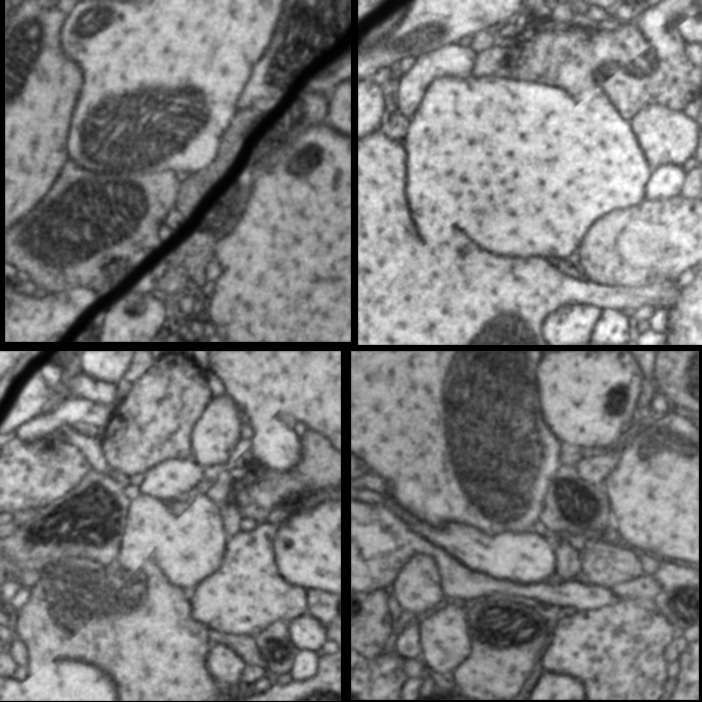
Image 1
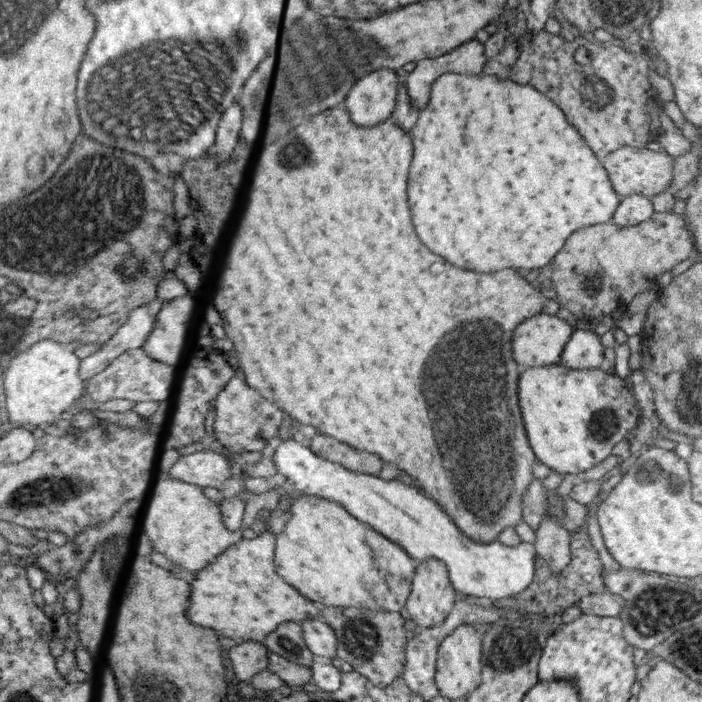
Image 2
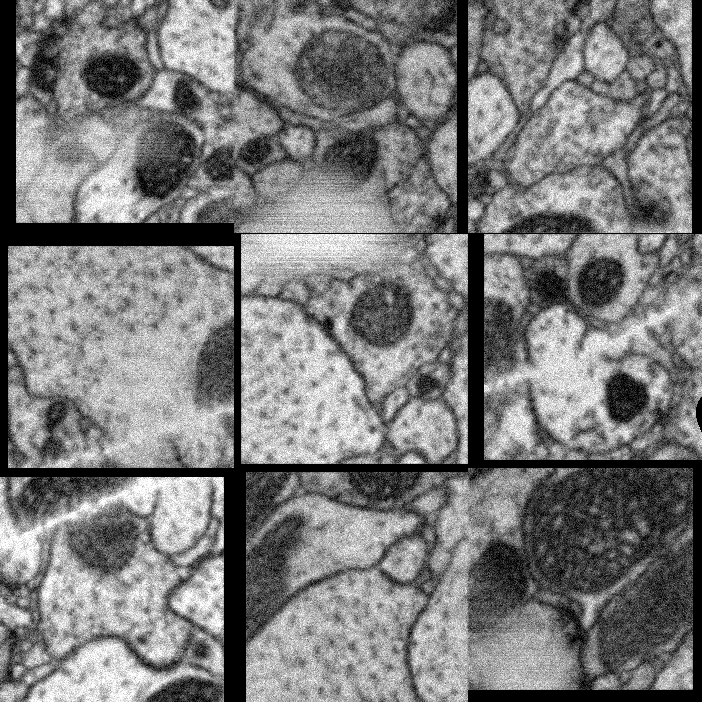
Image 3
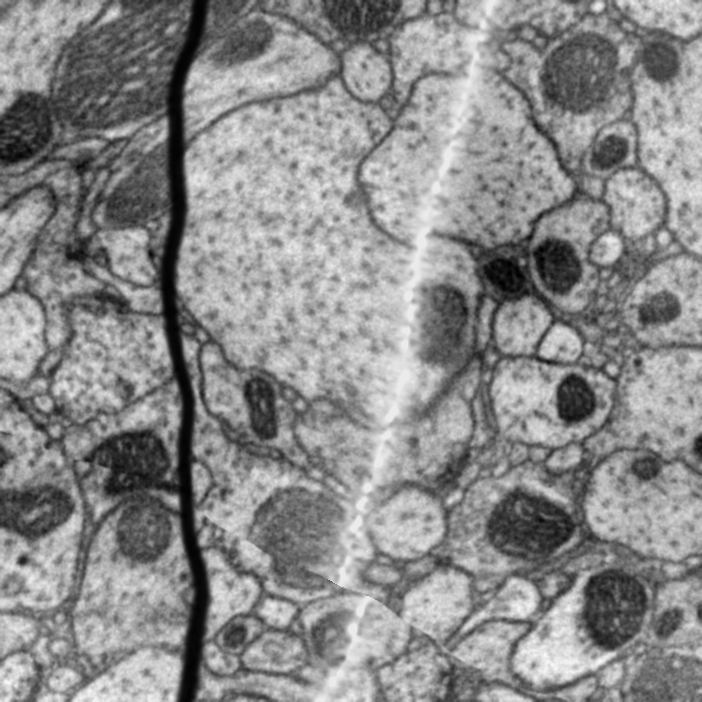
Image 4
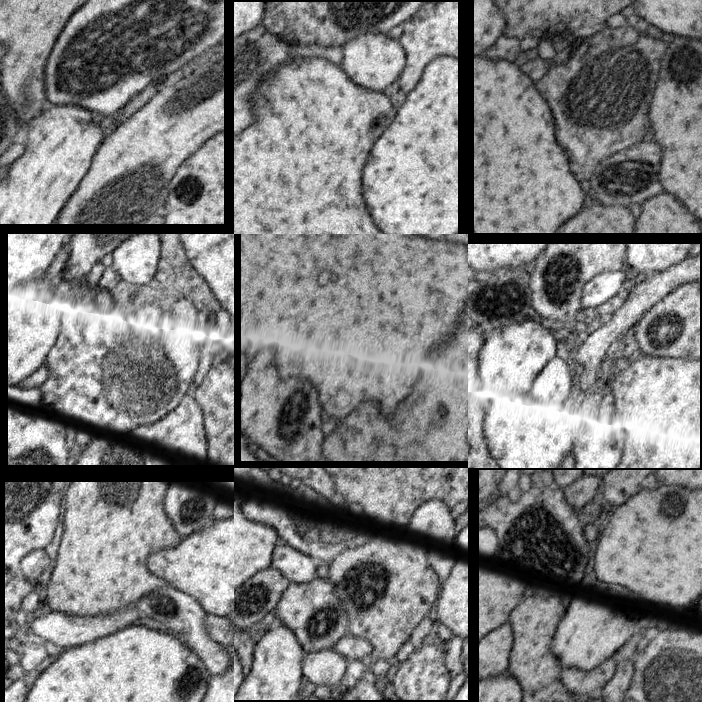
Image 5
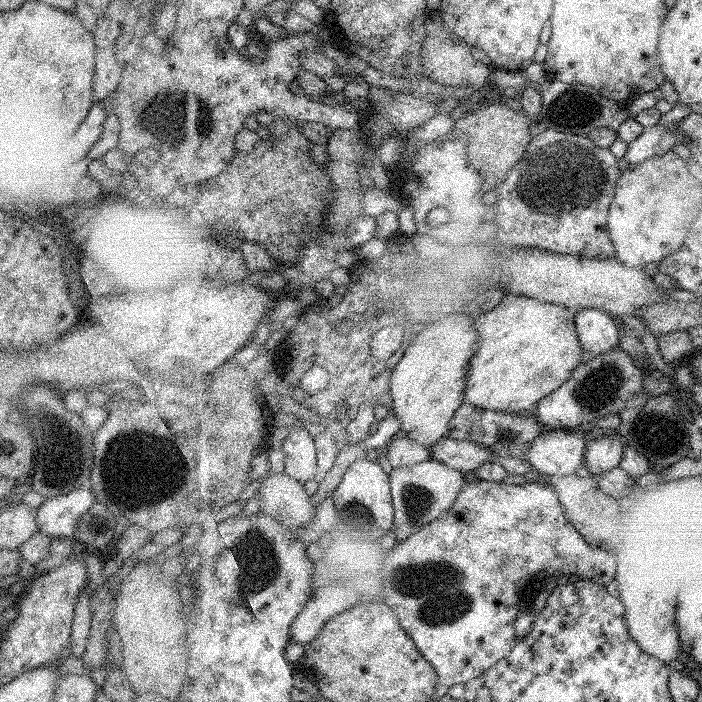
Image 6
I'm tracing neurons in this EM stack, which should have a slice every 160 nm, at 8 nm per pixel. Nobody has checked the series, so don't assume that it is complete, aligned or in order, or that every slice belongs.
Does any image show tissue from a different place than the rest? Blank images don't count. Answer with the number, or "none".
6

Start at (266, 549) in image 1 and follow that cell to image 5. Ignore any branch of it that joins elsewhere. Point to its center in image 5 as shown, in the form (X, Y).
(220, 564)

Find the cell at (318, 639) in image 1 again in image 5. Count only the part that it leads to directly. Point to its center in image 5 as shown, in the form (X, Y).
(297, 568)

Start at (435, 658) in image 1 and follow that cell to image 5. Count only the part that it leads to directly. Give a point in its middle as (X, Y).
(483, 596)

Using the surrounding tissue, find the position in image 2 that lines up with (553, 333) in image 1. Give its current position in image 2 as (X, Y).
(527, 351)

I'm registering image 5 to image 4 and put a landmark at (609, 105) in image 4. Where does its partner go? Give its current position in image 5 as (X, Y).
(642, 122)

